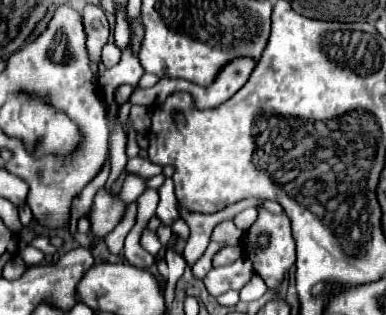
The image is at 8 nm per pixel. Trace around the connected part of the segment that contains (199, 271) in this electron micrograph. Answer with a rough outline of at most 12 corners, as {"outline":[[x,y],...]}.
{"outline":[[209,243],[204,255],[192,267],[196,279],[206,277],[212,257],[224,245]]}

